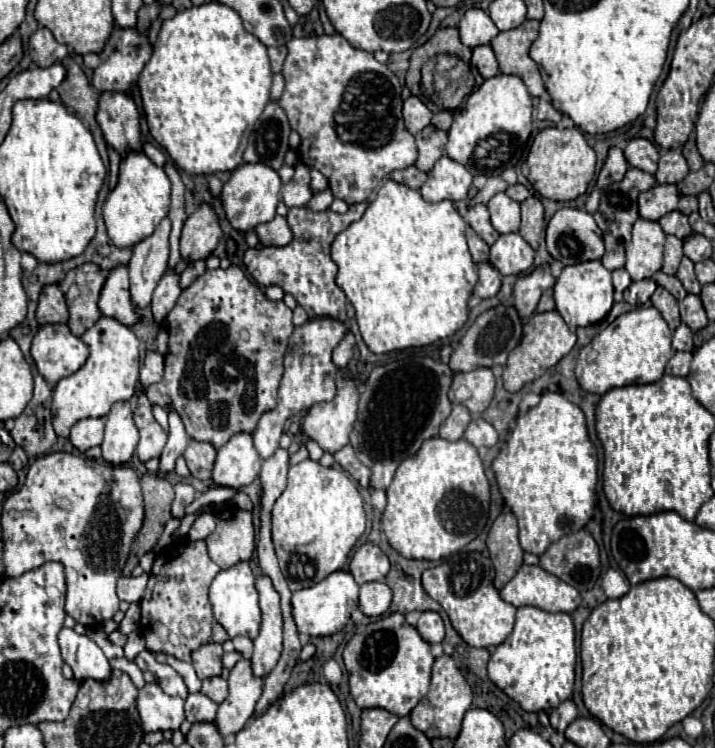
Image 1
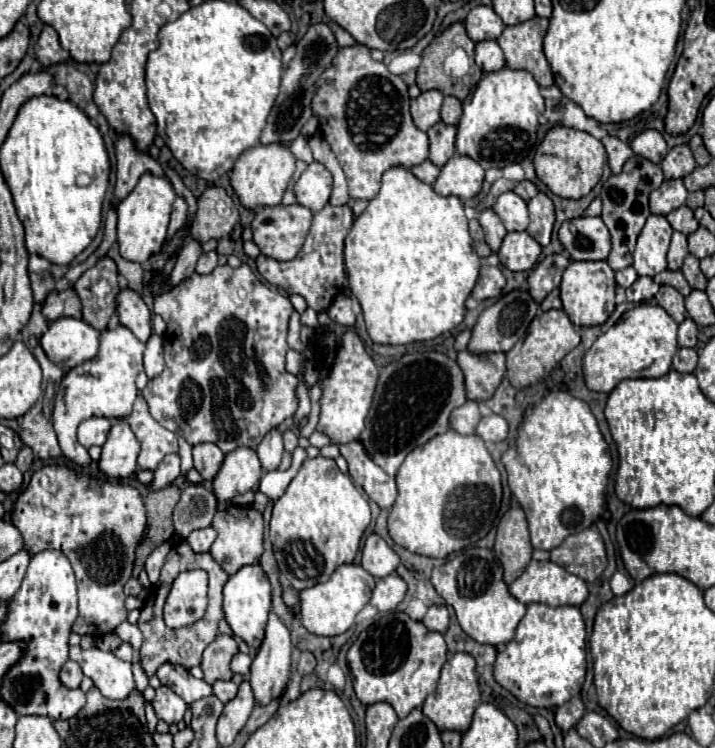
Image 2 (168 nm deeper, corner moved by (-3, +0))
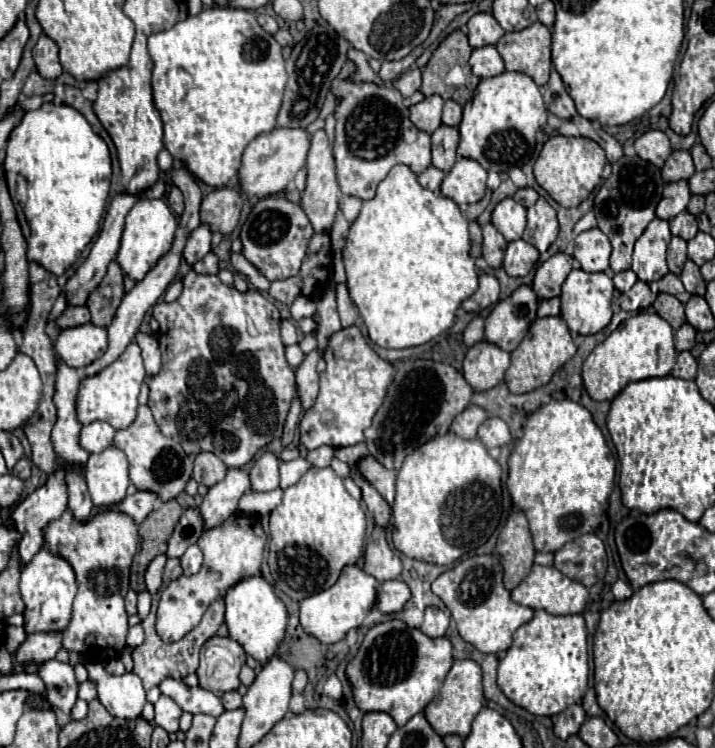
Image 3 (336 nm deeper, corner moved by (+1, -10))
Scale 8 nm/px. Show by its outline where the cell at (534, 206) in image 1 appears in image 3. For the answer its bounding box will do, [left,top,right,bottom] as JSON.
[523,197,557,253]

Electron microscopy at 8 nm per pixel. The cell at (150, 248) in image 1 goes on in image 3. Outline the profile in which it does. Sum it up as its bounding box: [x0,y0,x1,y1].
[169,187,183,217]

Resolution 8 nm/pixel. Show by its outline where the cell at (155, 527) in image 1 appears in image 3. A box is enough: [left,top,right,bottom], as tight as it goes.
[131,499,183,593]

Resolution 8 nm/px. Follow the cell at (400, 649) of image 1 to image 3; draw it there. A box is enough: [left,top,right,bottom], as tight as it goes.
[347,619,451,727]

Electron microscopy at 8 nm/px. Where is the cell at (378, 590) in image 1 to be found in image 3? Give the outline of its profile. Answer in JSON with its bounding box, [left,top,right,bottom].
[377,579,409,613]

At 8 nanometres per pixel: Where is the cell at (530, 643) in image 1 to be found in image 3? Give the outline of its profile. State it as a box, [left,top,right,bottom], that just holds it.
[497,611,589,715]

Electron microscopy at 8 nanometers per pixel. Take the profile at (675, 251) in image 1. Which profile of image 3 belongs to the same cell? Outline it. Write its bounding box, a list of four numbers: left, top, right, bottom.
[667,237,687,275]

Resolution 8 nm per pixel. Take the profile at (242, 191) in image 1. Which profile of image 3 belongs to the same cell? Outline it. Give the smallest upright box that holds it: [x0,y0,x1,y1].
[239,129,309,199]

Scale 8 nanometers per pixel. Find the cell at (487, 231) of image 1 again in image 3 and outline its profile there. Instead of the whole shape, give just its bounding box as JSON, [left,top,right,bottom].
[483,225,507,267]

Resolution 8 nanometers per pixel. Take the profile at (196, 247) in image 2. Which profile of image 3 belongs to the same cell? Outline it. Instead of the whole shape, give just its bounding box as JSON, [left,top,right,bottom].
[183,225,211,265]

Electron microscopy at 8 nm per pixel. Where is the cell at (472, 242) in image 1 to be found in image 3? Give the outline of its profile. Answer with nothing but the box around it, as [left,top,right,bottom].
[469,221,481,257]

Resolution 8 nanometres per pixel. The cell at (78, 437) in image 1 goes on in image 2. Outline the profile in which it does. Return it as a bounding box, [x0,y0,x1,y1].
[77,417,111,447]

